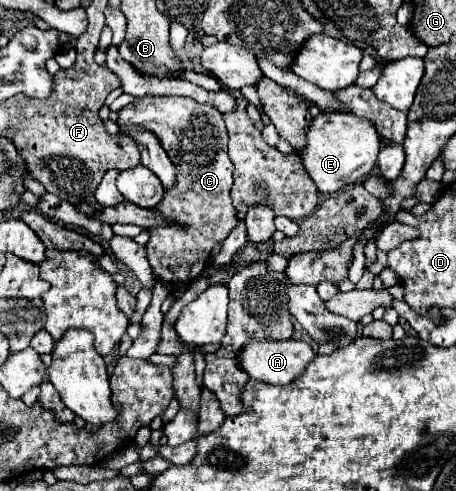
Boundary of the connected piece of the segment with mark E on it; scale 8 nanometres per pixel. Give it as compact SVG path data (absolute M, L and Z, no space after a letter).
M318 113L306 127L306 147L302 147L298 155L304 171L314 181L318 191L334 193L356 179L370 175L376 165L378 151L380 137L370 121L346 113Z

